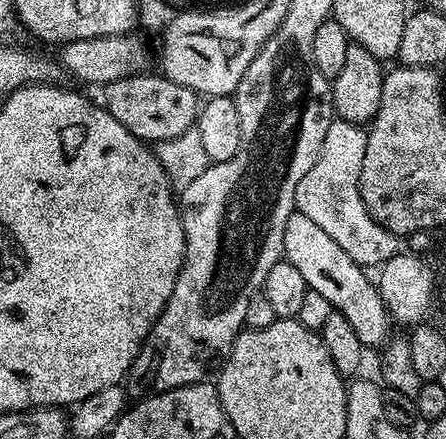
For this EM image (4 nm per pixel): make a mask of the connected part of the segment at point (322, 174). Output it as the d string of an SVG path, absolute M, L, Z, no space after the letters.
M335 119L327 127L327 139L323 139L323 147L311 171L307 171L307 175L299 179L299 187L295 187L296 212L307 215L311 223L316 223L321 230L327 231L327 235L331 235L331 239L335 239L335 243L339 243L339 247L343 247L343 251L351 255L354 263L362 267L375 264L377 257L379 260L376 265L378 262L389 261L399 244L397 234L387 231L375 221L365 205L358 204L357 209L345 209L344 203L337 201L337 197L349 197L352 193L354 196L354 186L352 189L351 186L345 185L345 181L351 180L352 177L354 180L358 176L359 163L366 151L366 130L349 121Z

